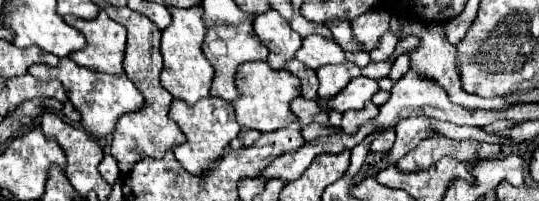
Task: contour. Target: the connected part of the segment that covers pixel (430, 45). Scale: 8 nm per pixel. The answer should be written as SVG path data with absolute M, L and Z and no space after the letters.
M396 16L396 24L390 24L390 32L398 38L404 40L406 36L416 36L420 40L416 50L406 52L410 56L410 68L414 68L414 72L422 72L422 76L430 76L430 80L438 80L438 84L442 84L442 88L446 88L446 94L450 96L450 102L460 104L464 108L472 108L472 110L500 110L500 108L508 108L510 104L506 104L502 98L498 100L486 100L480 96L472 96L468 92L462 90L460 86L460 78L458 78L458 70L456 70L456 48L452 44L448 44L448 40L444 38L444 30L440 24L424 24L422 20L410 20L410 18L400 18Z

